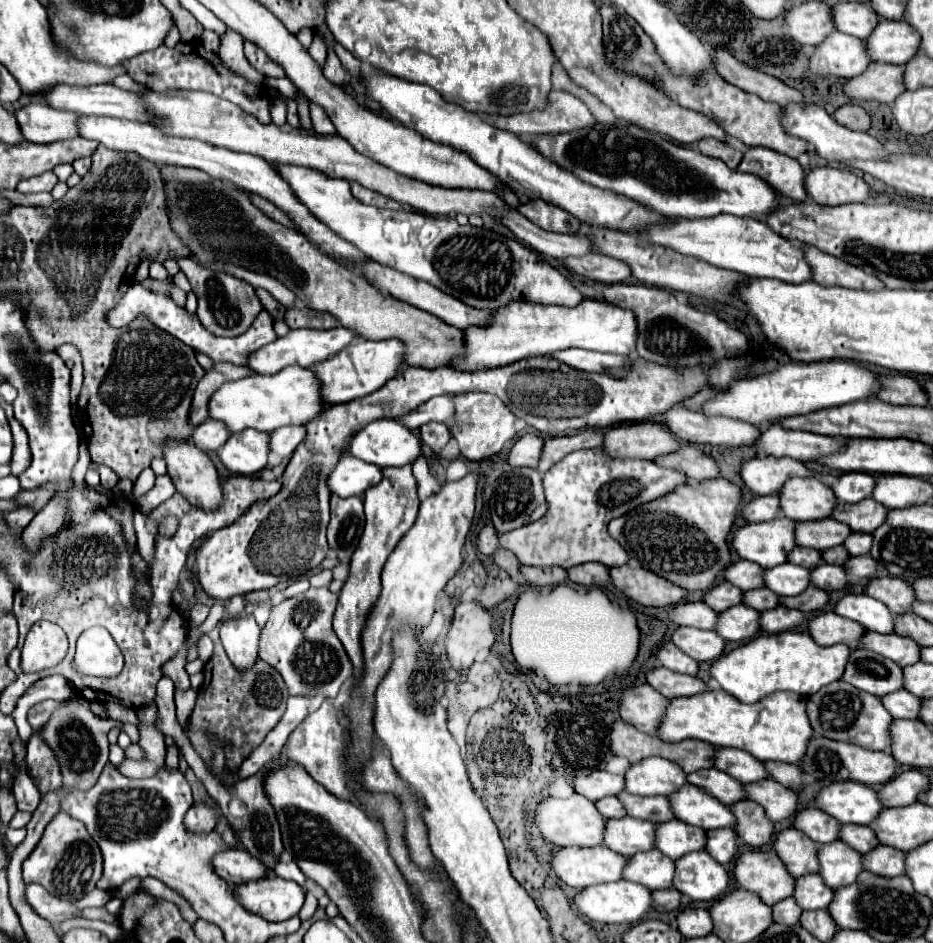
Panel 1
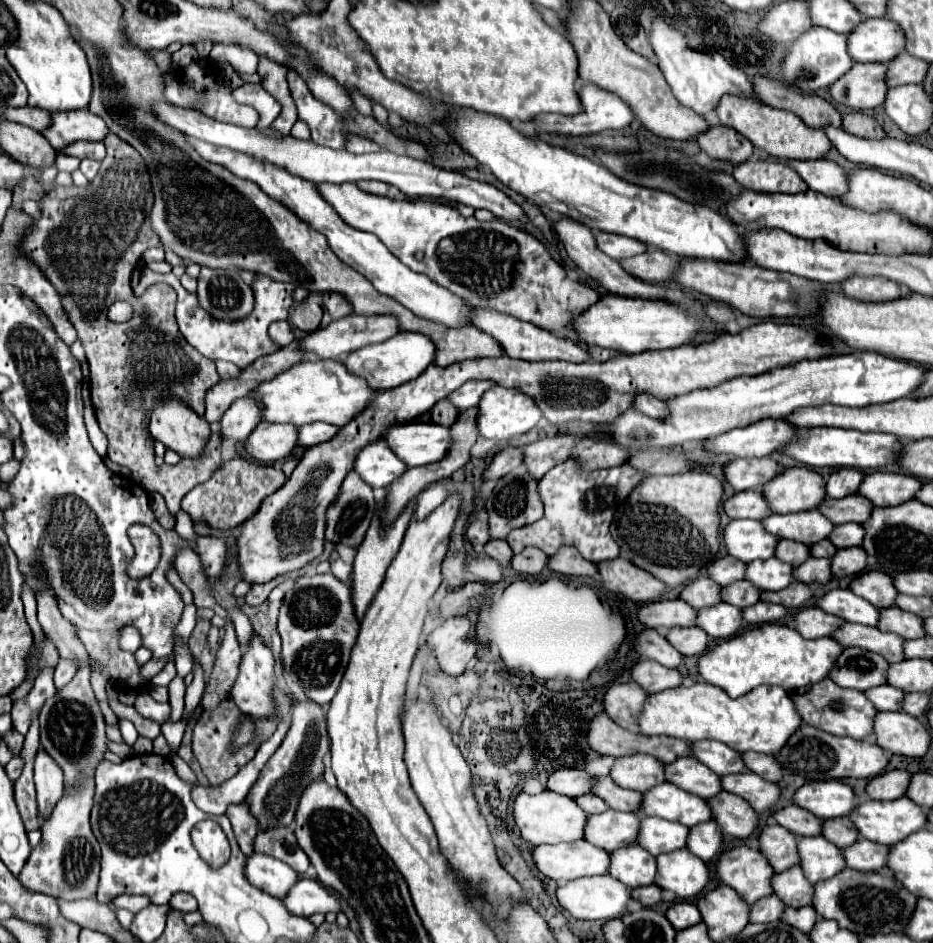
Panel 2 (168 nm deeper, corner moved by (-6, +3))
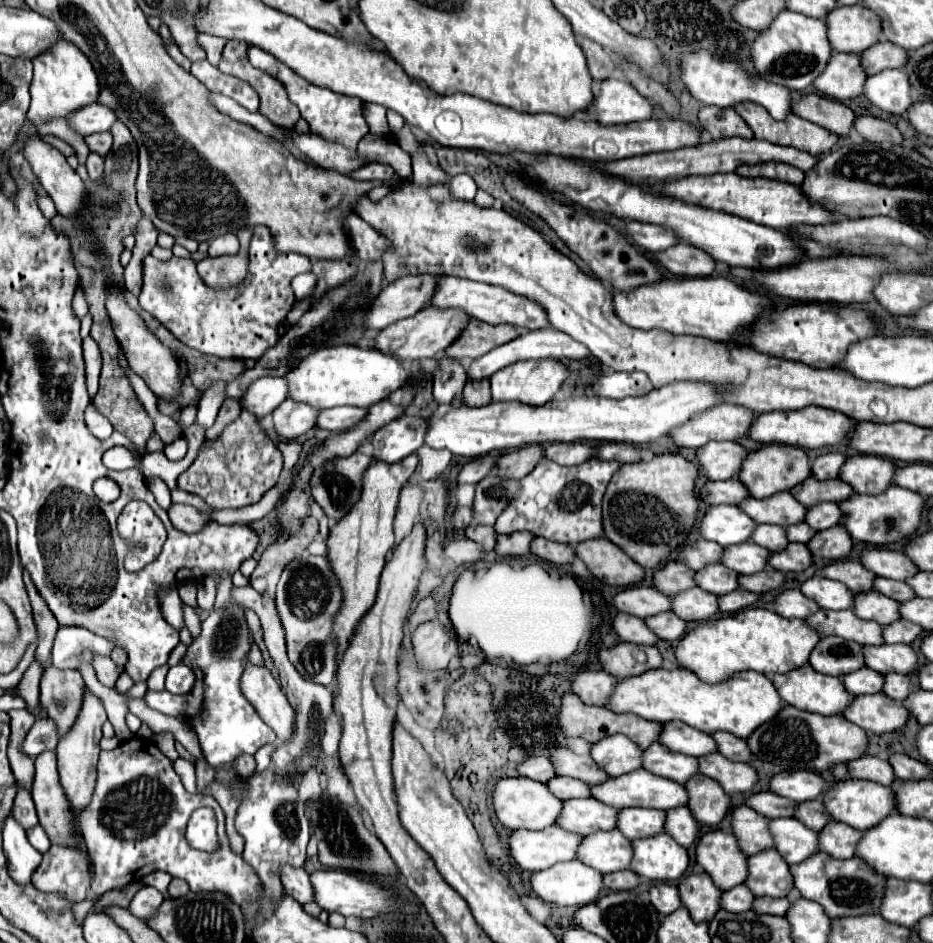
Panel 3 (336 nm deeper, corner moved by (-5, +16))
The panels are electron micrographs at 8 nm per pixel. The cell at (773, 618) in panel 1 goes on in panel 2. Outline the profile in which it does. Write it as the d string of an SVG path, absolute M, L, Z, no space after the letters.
M755 603L747 609L743 609L743 619L749 625L761 625L761 623L771 623L771 621L779 621L781 617L785 617L787 609L783 605L773 605L773 603Z

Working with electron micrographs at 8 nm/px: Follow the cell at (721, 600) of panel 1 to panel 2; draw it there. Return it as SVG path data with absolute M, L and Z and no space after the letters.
M699 575L695 581L691 581L689 585L683 587L683 591L679 593L679 599L687 601L695 609L717 605L717 603L721 603L721 587L715 581L711 581L709 577Z

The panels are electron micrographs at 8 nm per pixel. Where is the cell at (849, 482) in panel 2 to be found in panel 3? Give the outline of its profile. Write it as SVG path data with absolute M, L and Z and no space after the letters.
M832 452L832 454L824 454L824 456L818 456L814 460L814 476L818 480L832 480L832 478L838 478L840 476L840 468L844 466L846 462L846 454L840 454L840 452Z

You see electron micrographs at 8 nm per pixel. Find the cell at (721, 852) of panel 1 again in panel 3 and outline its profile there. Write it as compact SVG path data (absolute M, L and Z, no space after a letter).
M674 808L674 812L666 812L666 832L674 836L678 844L690 848L698 840L700 824L690 808Z

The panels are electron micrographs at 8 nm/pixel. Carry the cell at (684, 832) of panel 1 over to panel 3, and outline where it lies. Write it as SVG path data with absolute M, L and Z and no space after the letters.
M624 808L618 814L618 830L630 838L648 838L664 832L666 812L654 812L652 808Z

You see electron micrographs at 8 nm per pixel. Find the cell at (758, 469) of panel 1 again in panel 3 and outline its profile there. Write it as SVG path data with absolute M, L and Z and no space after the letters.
M712 442L698 448L698 466L710 480L728 480L740 474L748 450L738 442Z

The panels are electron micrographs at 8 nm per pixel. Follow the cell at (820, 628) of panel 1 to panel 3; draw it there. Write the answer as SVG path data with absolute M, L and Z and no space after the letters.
M784 590L776 600L774 600L776 612L784 618L802 618L806 620L808 616L812 616L814 612L820 610L820 606L806 598L800 590Z

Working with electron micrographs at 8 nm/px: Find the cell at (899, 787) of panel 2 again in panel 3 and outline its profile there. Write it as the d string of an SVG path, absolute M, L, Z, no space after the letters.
M862 756L858 760L852 760L848 764L850 776L870 782L880 782L884 786L890 786L894 782L894 768L888 760L882 760L878 756Z

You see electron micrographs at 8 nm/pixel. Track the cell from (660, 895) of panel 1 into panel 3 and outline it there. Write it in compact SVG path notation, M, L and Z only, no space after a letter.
M622 870L622 872L612 872L612 874L606 874L604 876L606 880L606 886L610 890L632 890L640 884L640 878L634 870Z

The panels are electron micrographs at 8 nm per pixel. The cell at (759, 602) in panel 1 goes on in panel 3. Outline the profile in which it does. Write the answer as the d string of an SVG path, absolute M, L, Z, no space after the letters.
M710 564L698 572L696 580L698 580L698 586L702 586L704 590L722 596L740 588L738 576L740 576L738 572L726 568L724 564Z

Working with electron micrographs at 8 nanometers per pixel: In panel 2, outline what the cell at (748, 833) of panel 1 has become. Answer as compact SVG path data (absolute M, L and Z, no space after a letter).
M723 791L719 797L707 799L707 803L711 805L711 819L717 821L723 835L747 839L757 831L757 813L741 797Z

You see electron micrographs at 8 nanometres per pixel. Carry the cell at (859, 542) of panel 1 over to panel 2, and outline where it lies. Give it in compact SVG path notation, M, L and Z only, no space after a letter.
M851 523L851 525L835 525L835 529L831 531L829 541L839 549L861 545L863 543L863 527L855 525L855 523Z

